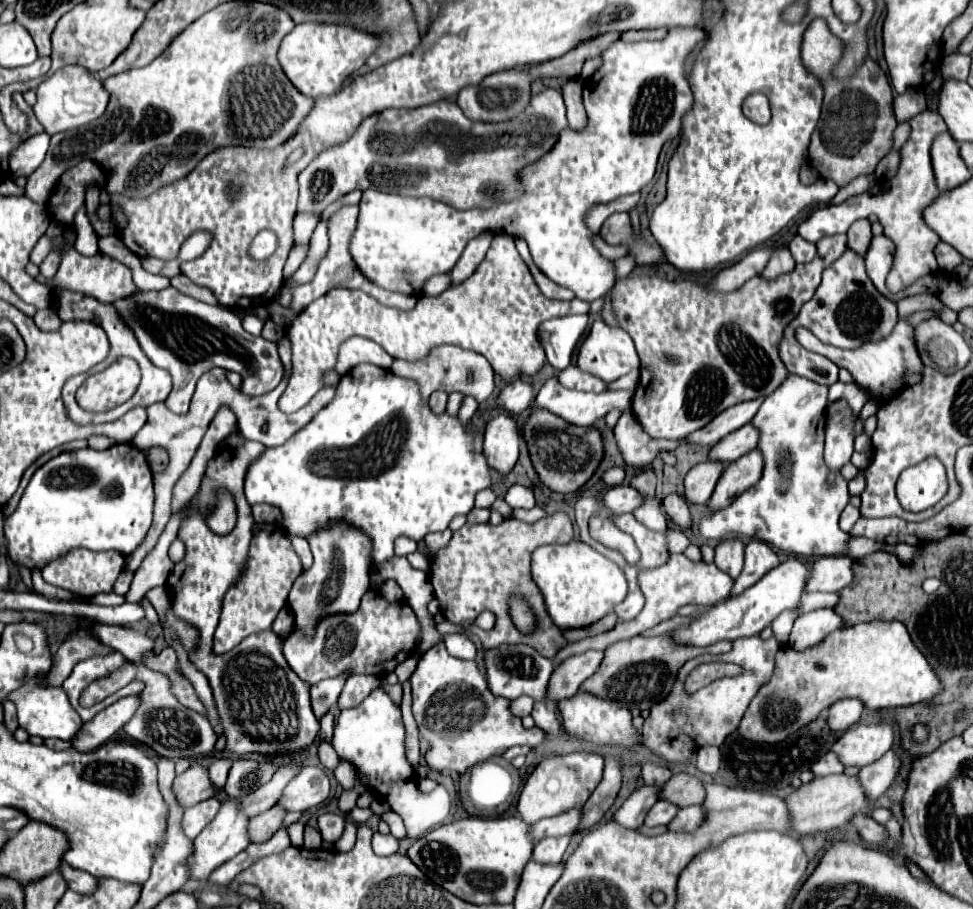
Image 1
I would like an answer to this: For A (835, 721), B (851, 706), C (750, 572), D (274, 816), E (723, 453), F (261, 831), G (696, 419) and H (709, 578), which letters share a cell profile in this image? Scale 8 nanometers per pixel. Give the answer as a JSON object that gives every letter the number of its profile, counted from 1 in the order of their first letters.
{"A":1,"B":1,"C":2,"D":3,"E":4,"F":3,"G":5,"H":6}

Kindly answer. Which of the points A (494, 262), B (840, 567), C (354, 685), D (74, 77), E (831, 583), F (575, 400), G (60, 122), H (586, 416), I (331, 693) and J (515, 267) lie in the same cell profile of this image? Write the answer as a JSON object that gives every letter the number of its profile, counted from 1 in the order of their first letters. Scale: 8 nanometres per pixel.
{"A":1,"B":2,"C":3,"D":4,"E":2,"F":5,"G":4,"H":5,"I":6,"J":1}

